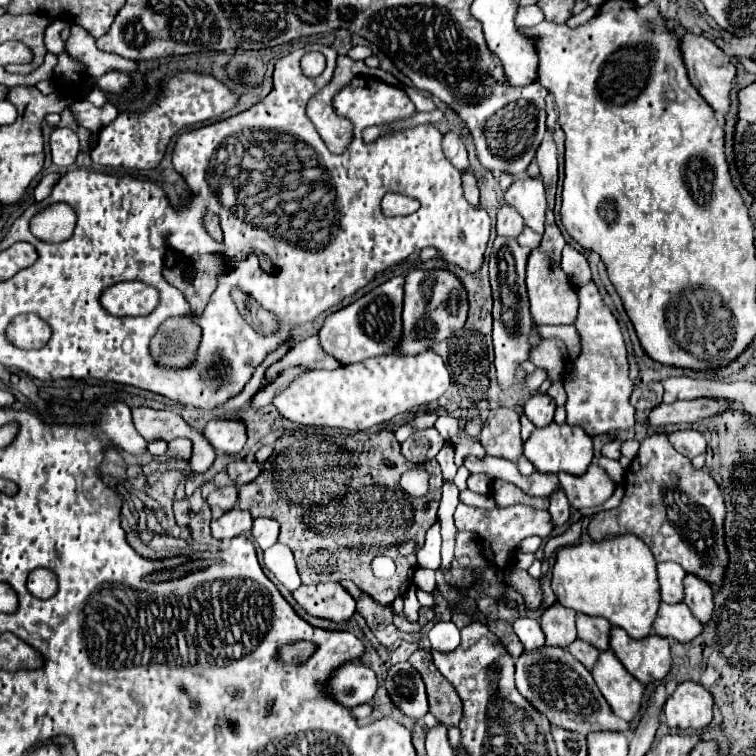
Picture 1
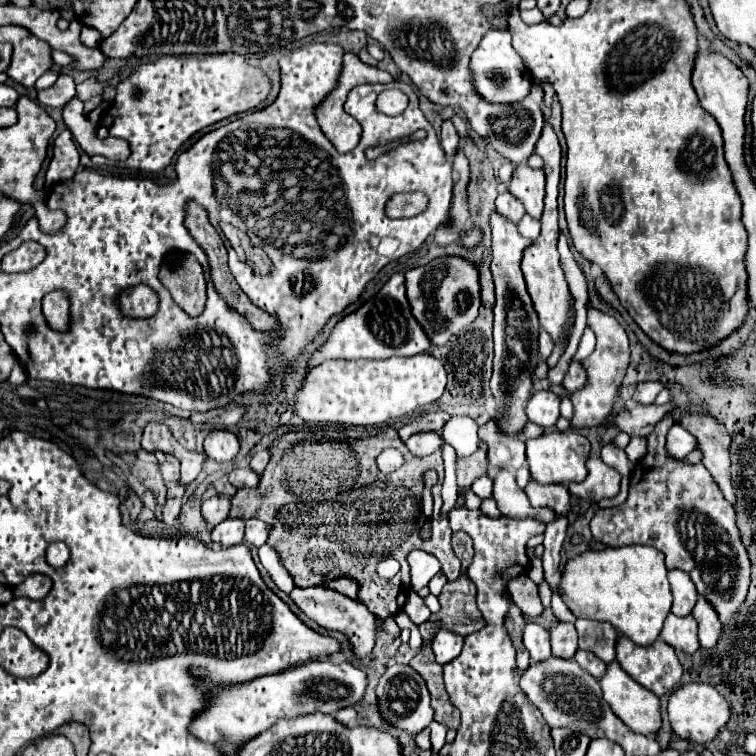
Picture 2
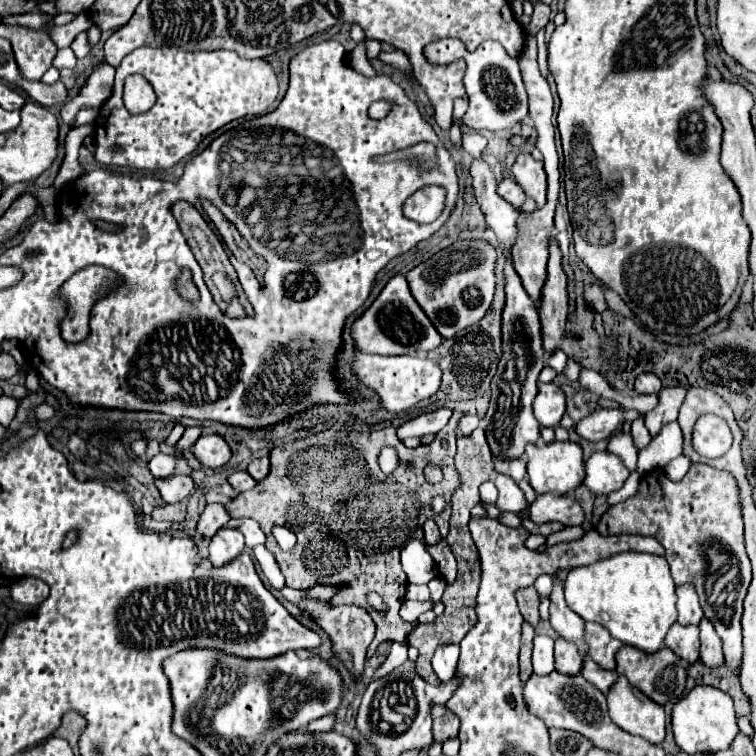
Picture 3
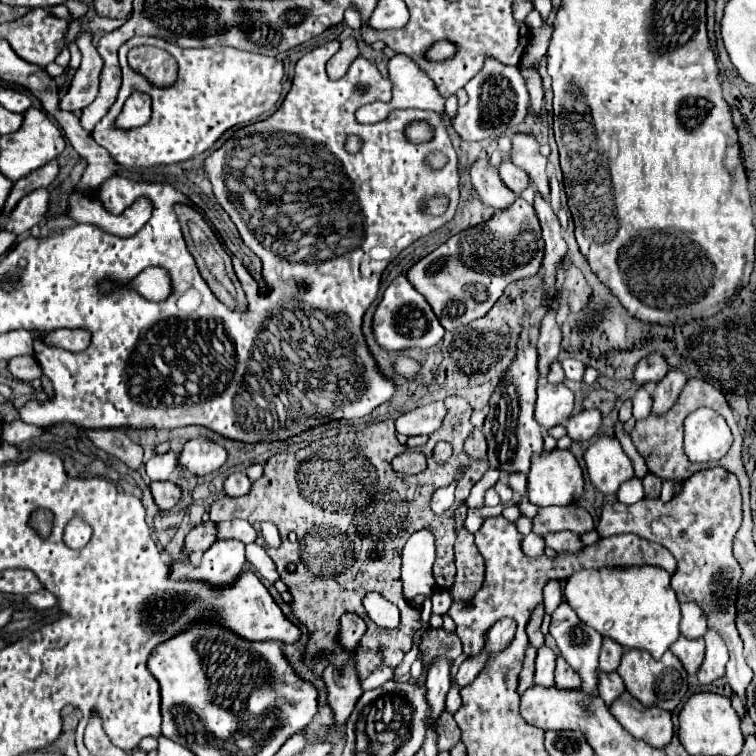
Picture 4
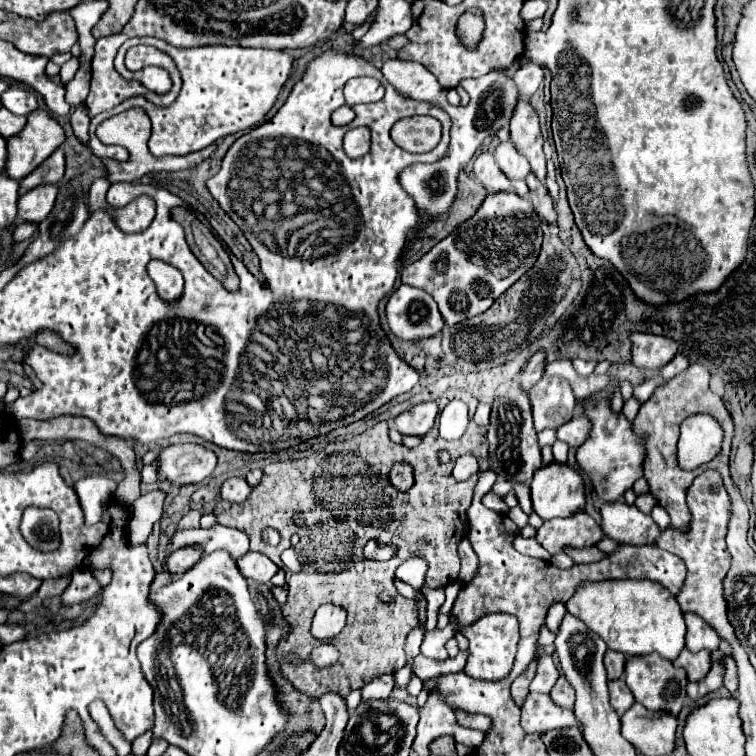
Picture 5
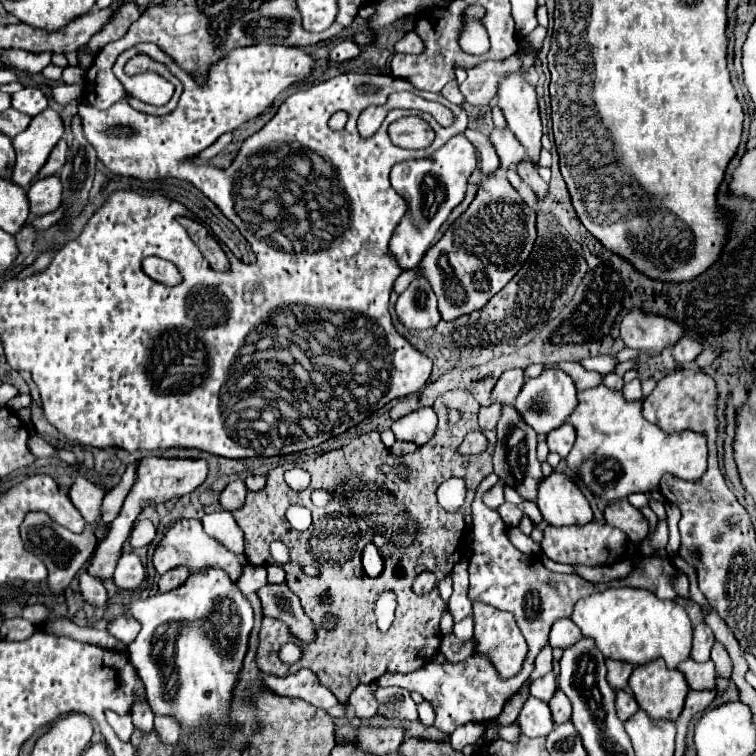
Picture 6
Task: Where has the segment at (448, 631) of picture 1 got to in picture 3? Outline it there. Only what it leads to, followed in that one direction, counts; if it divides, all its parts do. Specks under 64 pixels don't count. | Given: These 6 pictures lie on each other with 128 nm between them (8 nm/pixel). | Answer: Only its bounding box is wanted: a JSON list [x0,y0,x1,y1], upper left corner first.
[432,644,460,682]

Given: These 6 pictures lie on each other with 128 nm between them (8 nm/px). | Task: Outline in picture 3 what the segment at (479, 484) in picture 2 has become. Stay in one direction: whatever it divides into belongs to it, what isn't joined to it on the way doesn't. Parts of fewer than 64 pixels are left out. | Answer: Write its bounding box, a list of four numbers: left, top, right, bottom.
[480,482,498,504]

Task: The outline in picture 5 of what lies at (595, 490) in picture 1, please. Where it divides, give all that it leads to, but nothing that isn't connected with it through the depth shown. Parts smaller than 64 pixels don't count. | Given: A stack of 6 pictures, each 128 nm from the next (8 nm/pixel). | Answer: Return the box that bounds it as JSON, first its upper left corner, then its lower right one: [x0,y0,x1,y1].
[576,398,646,502]

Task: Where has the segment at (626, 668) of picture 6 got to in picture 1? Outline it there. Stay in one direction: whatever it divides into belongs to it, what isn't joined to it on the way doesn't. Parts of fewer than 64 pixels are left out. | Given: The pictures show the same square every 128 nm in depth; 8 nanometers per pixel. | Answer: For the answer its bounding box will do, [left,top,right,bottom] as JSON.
[576,616,610,650]

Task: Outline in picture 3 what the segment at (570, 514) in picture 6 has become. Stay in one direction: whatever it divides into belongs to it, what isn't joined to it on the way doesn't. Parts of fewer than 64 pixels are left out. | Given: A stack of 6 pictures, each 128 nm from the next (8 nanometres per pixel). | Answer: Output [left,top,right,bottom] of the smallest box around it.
[526,442,584,494]

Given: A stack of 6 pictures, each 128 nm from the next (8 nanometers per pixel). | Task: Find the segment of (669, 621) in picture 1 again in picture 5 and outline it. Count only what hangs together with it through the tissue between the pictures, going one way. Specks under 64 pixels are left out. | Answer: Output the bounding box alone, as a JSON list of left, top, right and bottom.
[674,648,712,682]

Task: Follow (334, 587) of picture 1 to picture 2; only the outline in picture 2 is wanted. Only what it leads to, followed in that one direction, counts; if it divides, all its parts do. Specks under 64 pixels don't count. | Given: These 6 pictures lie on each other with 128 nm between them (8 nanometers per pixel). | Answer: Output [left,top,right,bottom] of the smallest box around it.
[290,586,402,658]

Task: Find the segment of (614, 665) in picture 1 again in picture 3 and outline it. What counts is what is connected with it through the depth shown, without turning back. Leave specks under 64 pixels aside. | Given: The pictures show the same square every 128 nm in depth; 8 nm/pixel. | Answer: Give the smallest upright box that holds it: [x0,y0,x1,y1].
[608,676,666,744]

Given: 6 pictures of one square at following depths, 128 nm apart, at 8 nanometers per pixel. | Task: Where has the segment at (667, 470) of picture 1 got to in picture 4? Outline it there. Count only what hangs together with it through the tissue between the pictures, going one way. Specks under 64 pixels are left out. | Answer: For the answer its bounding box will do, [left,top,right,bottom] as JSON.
[596,370,754,698]

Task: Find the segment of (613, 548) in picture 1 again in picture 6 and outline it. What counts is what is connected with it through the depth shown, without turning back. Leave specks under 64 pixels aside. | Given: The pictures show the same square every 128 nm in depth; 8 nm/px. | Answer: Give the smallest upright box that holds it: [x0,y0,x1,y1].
[572,588,692,670]

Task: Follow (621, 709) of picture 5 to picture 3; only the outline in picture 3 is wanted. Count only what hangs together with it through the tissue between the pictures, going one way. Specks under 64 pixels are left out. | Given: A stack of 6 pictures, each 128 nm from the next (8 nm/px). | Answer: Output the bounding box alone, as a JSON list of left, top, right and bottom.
[580,658,618,692]

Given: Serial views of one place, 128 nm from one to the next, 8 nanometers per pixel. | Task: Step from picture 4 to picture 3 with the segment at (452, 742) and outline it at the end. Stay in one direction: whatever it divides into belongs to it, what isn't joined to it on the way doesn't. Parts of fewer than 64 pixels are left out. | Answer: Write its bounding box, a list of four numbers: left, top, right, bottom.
[432,706,458,742]

